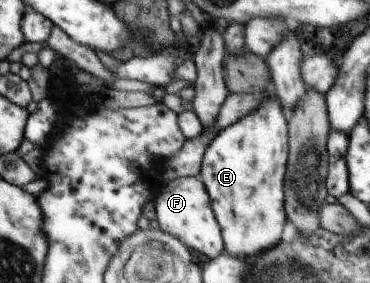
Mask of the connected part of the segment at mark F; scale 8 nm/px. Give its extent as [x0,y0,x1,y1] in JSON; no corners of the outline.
[154,176,225,260]

